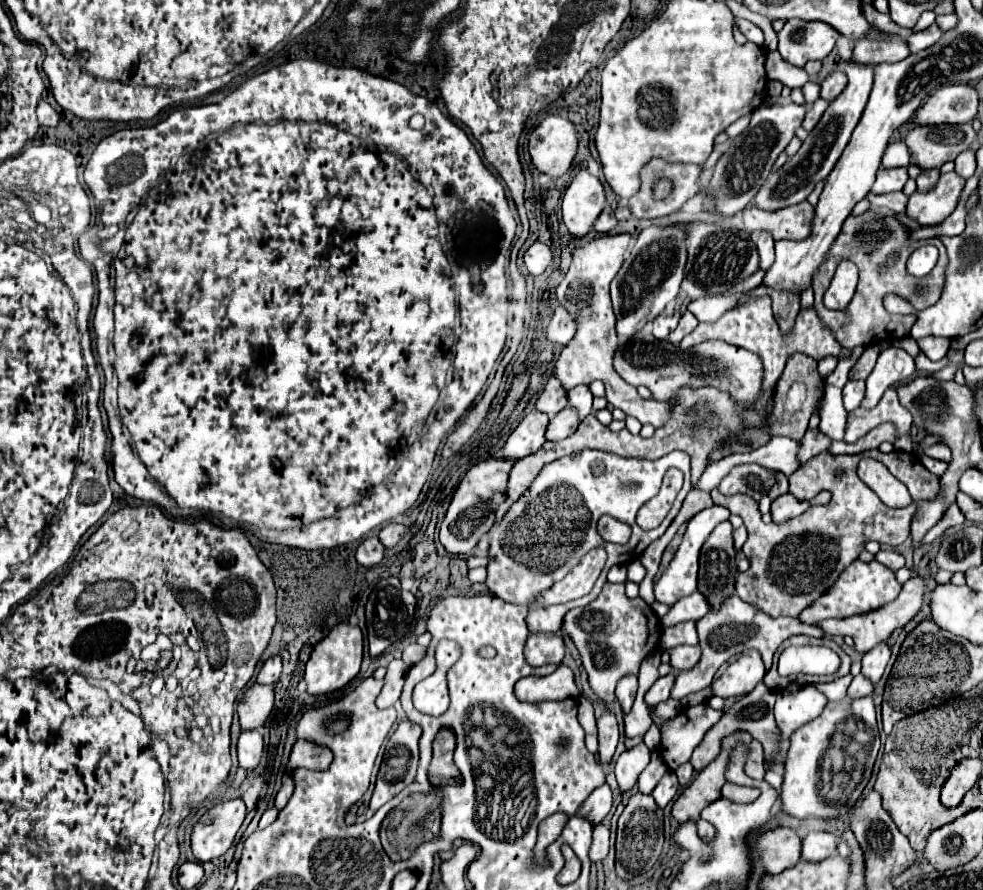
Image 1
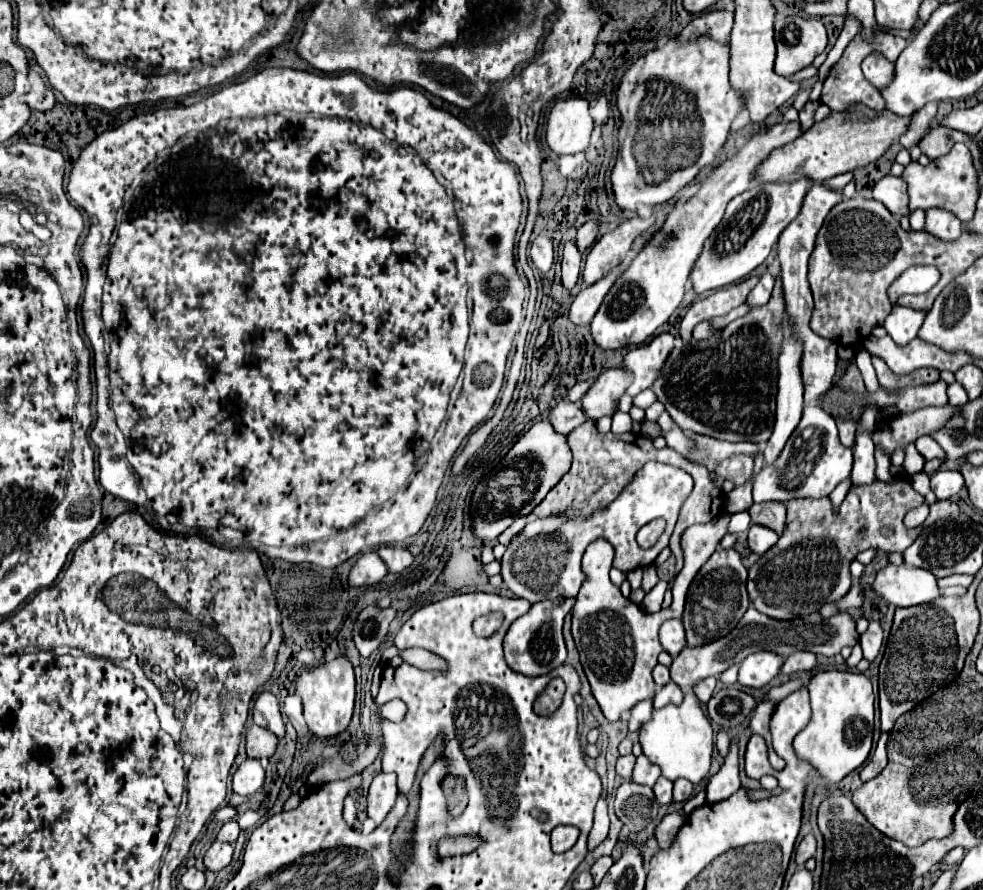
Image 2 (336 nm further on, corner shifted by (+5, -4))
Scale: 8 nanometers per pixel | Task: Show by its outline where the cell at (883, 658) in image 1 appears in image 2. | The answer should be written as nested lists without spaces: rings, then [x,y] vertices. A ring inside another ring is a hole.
[[[870,622],[868,630],[860,636],[860,646],[862,646],[864,658],[868,662],[872,662],[878,656],[880,646],[882,646],[882,628],[878,622]]]

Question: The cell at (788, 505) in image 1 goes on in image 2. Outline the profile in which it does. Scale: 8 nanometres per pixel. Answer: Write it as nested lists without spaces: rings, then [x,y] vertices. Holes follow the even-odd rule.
[[[752,524],[748,532],[748,546],[756,554],[764,554],[768,548],[772,548],[778,542],[778,534],[766,526]]]

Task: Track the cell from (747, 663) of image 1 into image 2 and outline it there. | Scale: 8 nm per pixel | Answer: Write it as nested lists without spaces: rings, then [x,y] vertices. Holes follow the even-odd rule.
[[[772,652],[752,654],[740,664],[738,682],[742,686],[762,688],[780,672],[782,664],[784,664],[784,658],[778,654],[772,654]]]

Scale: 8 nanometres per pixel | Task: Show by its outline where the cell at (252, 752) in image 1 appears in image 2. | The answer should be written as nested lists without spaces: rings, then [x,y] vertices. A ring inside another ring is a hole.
[[[246,758],[232,778],[232,788],[236,794],[249,797],[250,794],[259,792],[264,784],[264,768],[260,760]]]

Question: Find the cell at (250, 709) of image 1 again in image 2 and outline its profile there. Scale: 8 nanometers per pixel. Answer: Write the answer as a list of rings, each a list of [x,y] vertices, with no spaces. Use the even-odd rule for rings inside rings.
[[[254,722],[248,724],[246,754],[250,758],[270,758],[276,750],[276,744],[278,744],[278,738],[270,730],[264,730],[262,726],[256,726]]]

